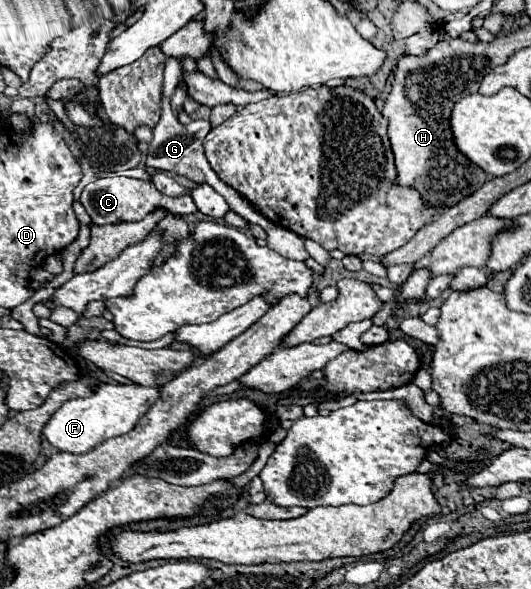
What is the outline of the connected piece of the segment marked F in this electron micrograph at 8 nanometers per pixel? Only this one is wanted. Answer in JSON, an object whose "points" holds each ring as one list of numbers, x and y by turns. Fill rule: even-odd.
{"points":[[115,382,101,384,91,392,91,396,65,402,43,428,43,436,63,452,73,452,73,454,89,452,107,438,127,434,159,396,161,396,161,386,115,384]]}

